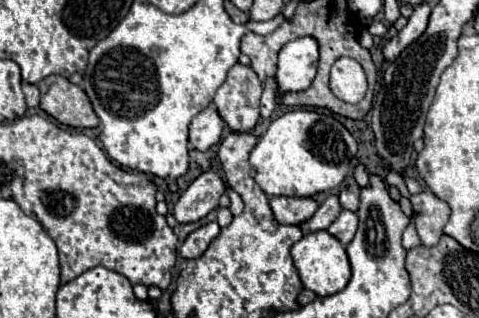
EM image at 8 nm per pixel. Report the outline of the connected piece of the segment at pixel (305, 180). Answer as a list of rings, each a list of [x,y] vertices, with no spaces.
[[[292,109],[276,117],[250,153],[254,181],[268,197],[314,197],[342,183],[358,153],[356,139],[332,115]]]

